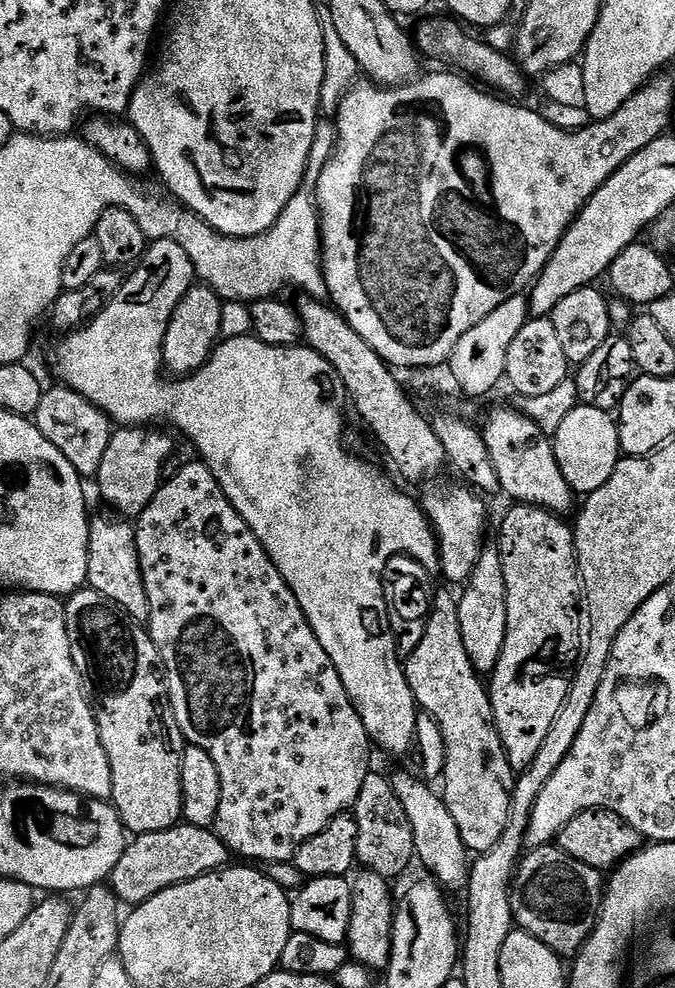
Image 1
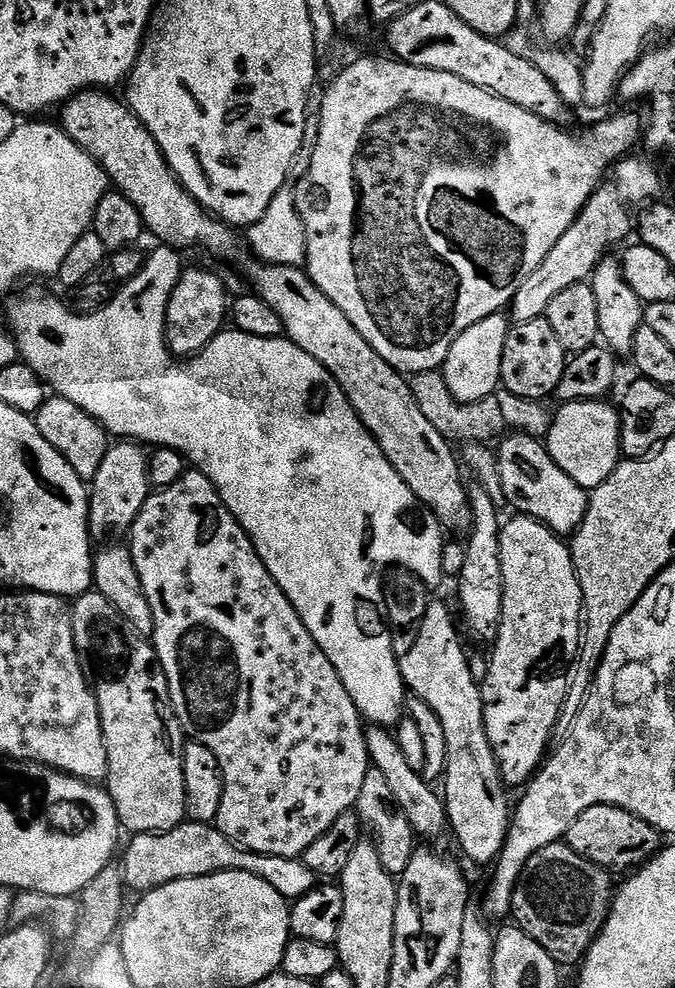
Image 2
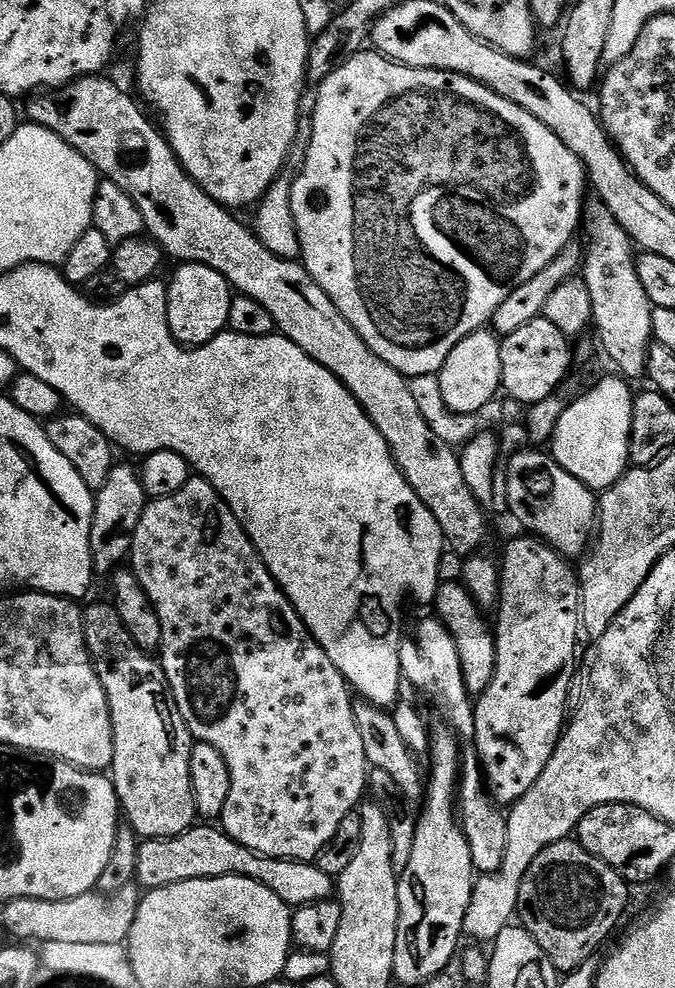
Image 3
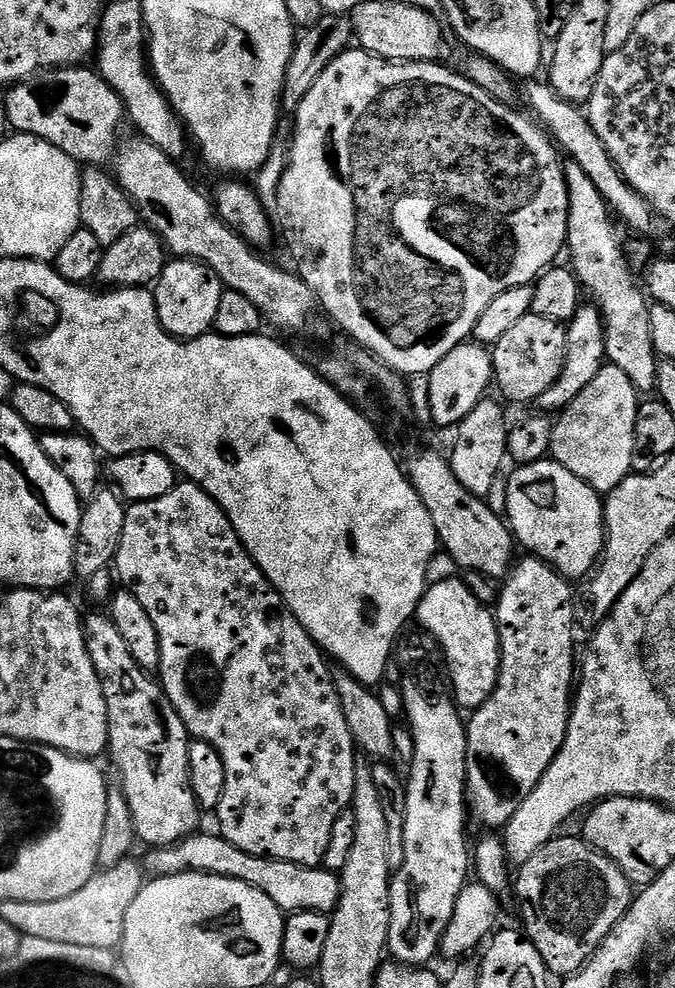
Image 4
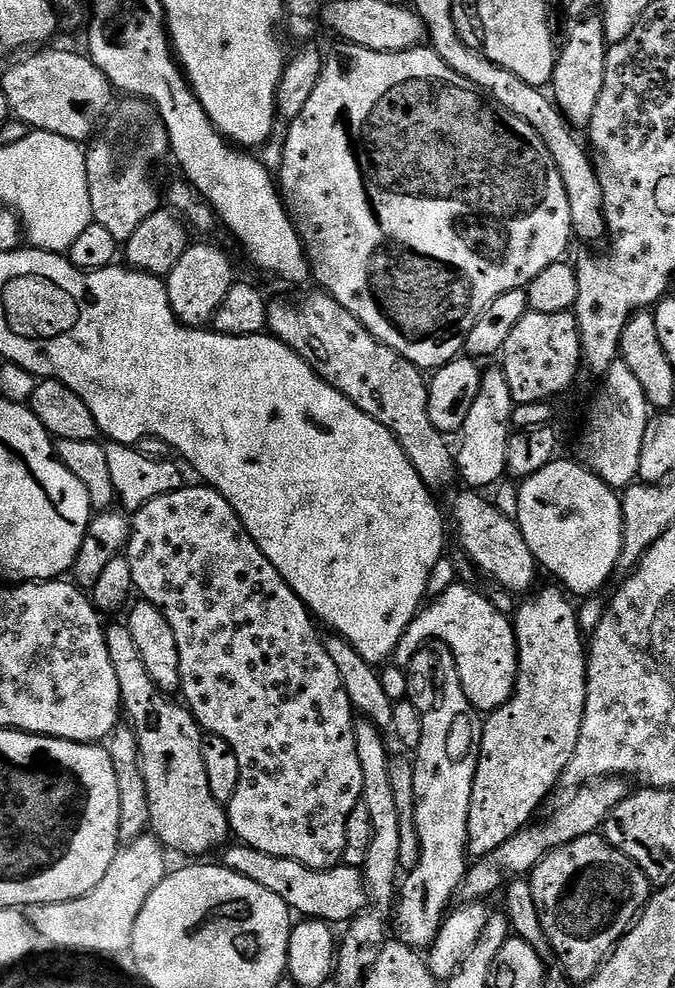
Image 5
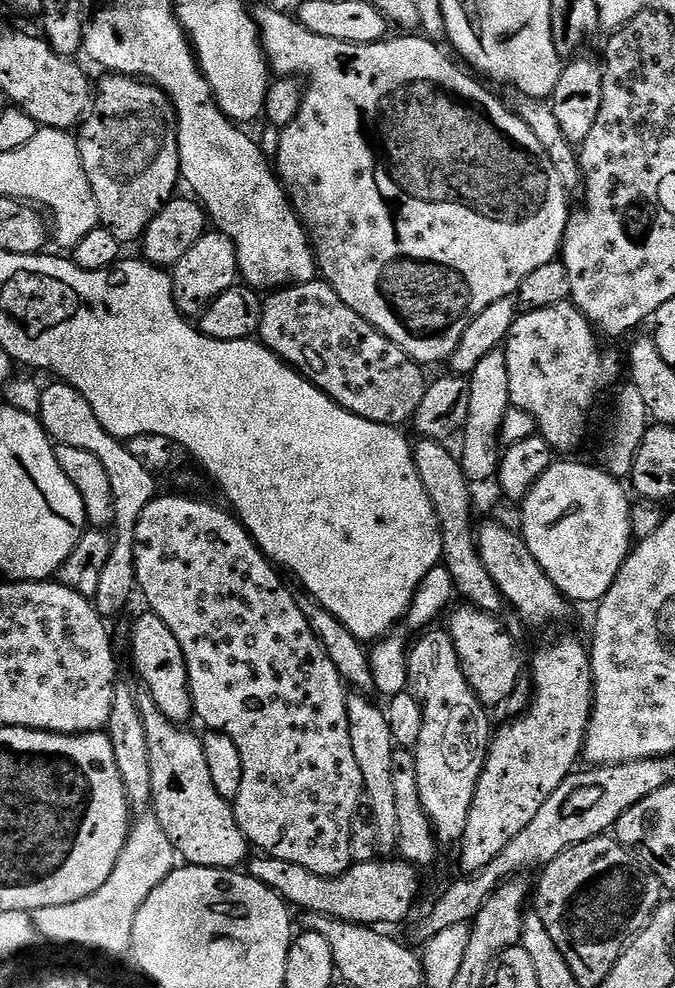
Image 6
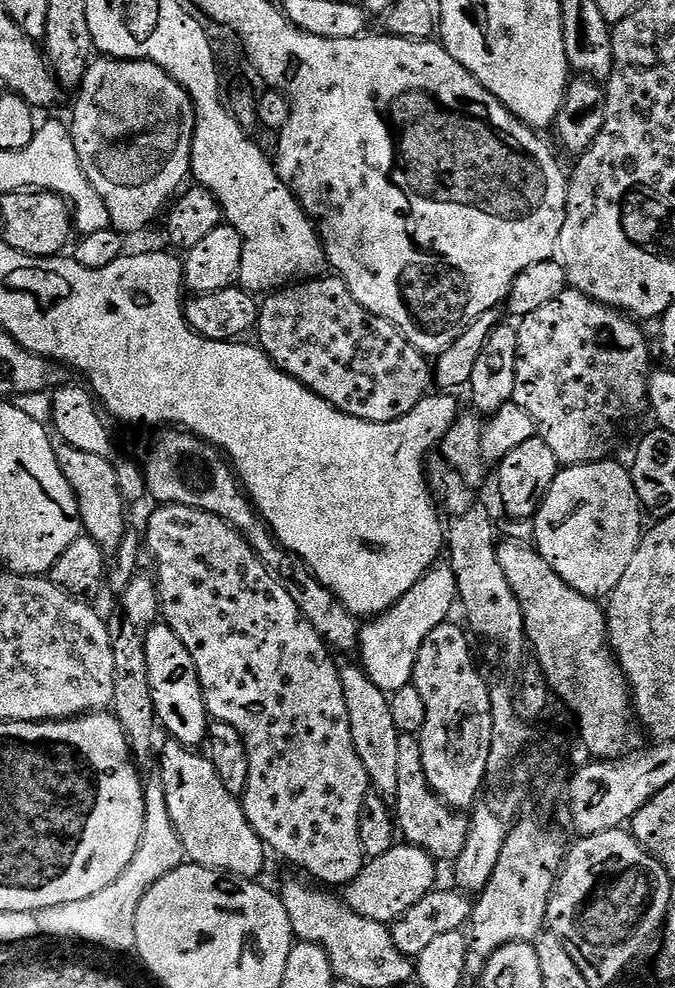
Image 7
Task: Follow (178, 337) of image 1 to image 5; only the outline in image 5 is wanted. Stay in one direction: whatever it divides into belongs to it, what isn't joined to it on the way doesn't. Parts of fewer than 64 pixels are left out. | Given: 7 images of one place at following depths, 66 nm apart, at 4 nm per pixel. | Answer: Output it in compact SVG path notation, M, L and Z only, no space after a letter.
M193 243L186 250L186 254L182 254L182 258L178 258L178 266L174 266L174 270L170 270L166 283L170 306L174 310L177 320L185 328L200 330L215 321L216 312L233 286L232 264L222 249L215 248L212 244Z

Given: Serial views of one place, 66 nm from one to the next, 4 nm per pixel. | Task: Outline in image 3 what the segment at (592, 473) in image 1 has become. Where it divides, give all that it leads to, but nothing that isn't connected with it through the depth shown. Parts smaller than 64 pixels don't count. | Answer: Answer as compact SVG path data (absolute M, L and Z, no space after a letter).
M611 374L600 380L592 389L581 391L576 401L558 418L550 441L552 459L578 482L593 492L603 493L624 477L630 467L630 434L632 433L632 402L629 381Z

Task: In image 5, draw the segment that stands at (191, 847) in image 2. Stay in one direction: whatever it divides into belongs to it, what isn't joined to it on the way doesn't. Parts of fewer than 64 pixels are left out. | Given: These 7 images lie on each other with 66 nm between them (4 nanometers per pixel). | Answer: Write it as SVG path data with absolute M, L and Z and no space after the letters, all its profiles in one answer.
M239 842L233 845L233 848L223 849L223 867L234 870L234 874L242 874L242 878L250 878L250 882L258 882L258 886L266 886L266 890L278 894L278 898L282 898L282 902L301 917L344 926L369 907L368 889L364 887L361 869L337 866L323 872L302 866L302 862L294 862L290 858L262 854L262 850L254 850Z

